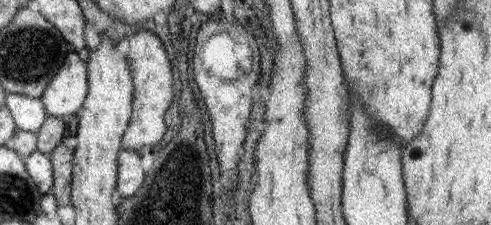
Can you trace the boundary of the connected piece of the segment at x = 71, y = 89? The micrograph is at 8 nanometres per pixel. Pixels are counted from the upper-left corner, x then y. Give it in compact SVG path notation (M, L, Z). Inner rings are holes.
M69 52L43 91L41 99L48 115L57 118L69 113L75 115L87 97L87 83L86 63L77 52Z

